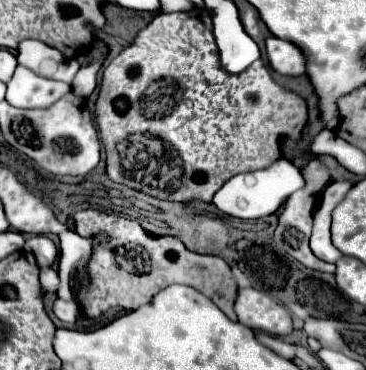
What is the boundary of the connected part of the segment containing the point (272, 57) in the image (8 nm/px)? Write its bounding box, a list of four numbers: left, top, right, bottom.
[267,37,305,75]

